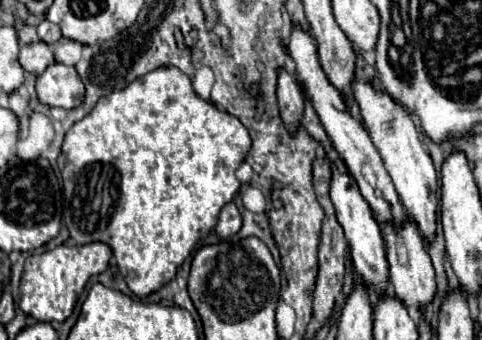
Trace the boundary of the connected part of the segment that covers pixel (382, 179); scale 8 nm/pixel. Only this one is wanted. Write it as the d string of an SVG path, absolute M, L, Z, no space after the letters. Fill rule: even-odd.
M293 26L291 30L291 36L289 36L289 42L287 42L287 50L289 50L289 56L293 58L295 62L295 76L299 80L299 84L303 86L307 98L311 100L315 112L319 114L321 118L321 124L329 136L329 140L333 142L333 146L337 148L341 160L345 162L347 170L351 172L351 176L357 180L359 184L359 190L363 194L363 198L369 202L369 206L373 208L375 212L375 218L379 222L395 222L399 224L403 220L403 206L401 206L401 200L399 200L399 194L395 192L395 186L391 182L391 176L389 172L385 170L385 164L379 156L379 150L375 148L375 144L371 142L363 122L349 110L349 106L345 104L345 98L343 94L329 82L327 74L323 72L321 64L319 64L319 56L317 56L317 44L315 44L315 38L311 36L309 30L303 30L301 26Z

